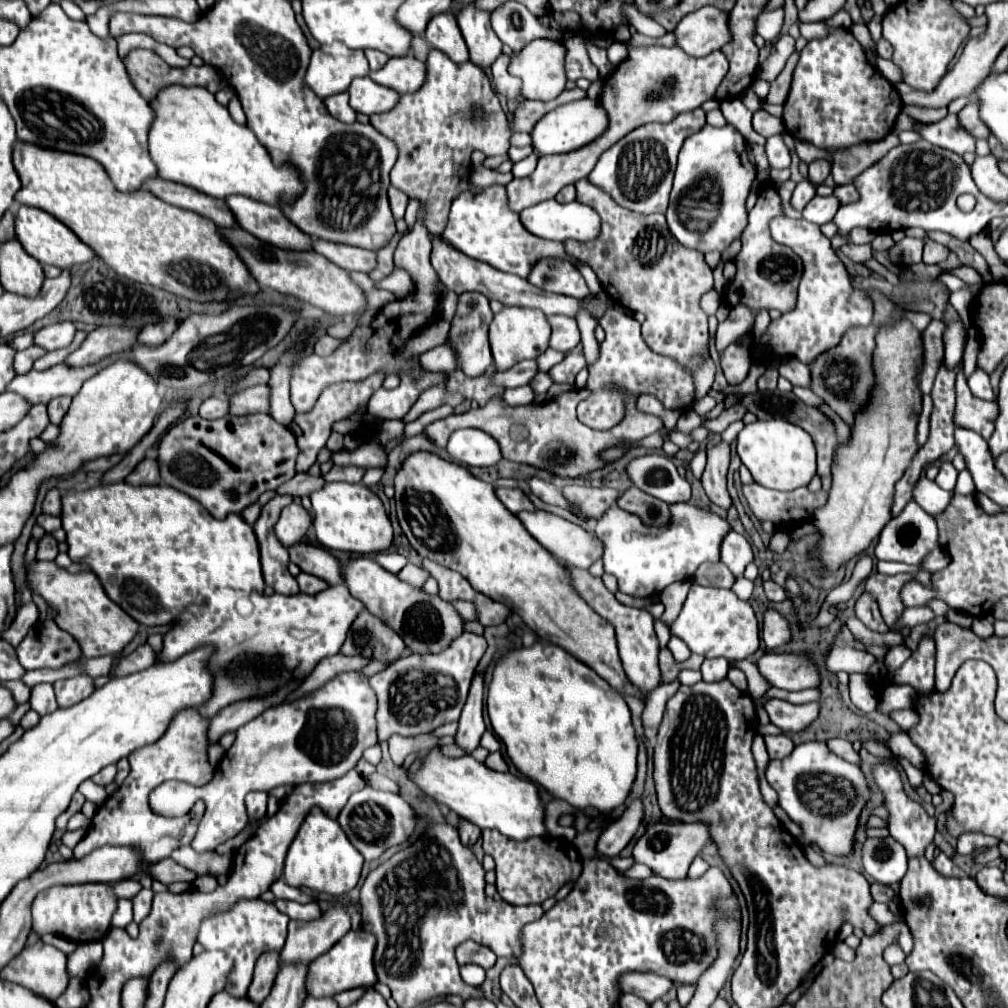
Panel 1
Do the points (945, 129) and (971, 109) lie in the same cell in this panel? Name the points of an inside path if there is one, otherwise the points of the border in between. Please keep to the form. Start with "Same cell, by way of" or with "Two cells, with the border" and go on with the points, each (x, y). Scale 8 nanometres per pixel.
Two cells, with the border (957, 115), (959, 125), (963, 129), (966, 129), (976, 139)

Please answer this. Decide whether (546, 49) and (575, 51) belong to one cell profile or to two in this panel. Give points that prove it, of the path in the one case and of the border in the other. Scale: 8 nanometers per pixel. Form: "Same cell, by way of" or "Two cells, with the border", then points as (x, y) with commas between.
Two cells, with the border (562, 40), (562, 43), (566, 49), (566, 55), (564, 58), (564, 68), (567, 81)

